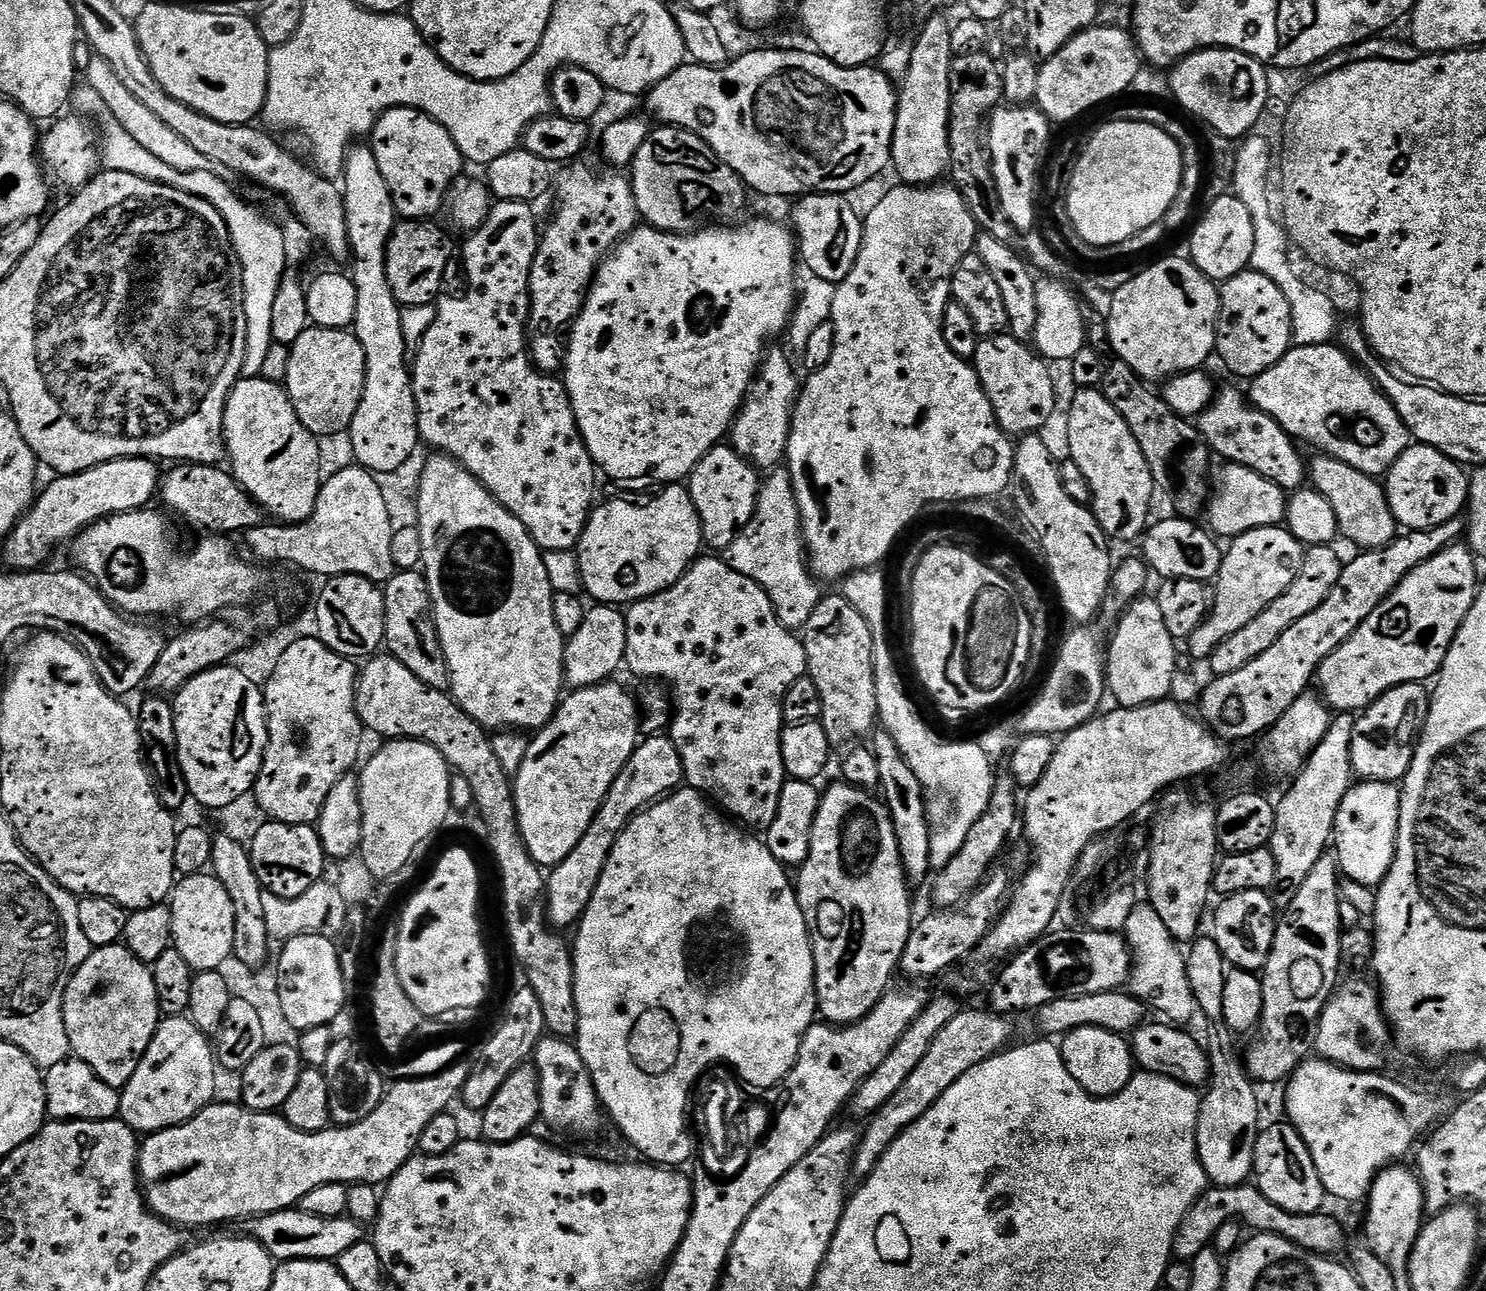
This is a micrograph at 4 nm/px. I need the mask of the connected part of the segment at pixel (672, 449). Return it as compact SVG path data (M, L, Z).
M747 220L735 226L705 226L687 234L638 226L609 252L596 271L592 286L584 297L584 309L578 314L568 337L568 356L564 360L562 379L572 403L574 418L578 422L580 436L586 442L586 450L592 456L597 469L603 475L605 472L610 479L644 480L656 472L657 478L664 480L663 482L687 481L705 454L717 447L723 441L720 440L723 436L725 439L729 435L736 417L744 407L748 389L752 387L773 343L771 340L775 336L785 335L798 299L798 240L791 227L783 228L772 220Z

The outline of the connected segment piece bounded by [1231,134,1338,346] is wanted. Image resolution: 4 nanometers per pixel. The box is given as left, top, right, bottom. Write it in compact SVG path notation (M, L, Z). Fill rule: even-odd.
M1257 134L1243 137L1236 148L1231 191L1239 200L1246 202L1246 210L1250 210L1250 216L1254 218L1256 241L1250 268L1258 274L1266 274L1266 278L1270 278L1270 282L1274 282L1274 286L1282 290L1292 311L1292 338L1297 345L1331 344L1338 332L1337 310L1330 298L1320 294L1311 283L1308 285L1306 281L1300 280L1299 274L1292 269L1292 260L1288 257L1288 248L1290 249L1288 233L1278 219L1277 209L1276 212L1272 209L1272 200L1268 197L1270 192L1268 175L1274 165L1272 156L1274 149L1270 146L1270 142L1266 142L1266 139Z

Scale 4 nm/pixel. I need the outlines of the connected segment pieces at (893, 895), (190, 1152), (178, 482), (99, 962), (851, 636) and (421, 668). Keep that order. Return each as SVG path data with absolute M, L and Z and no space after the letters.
M847 782L832 784L823 789L820 797L820 809L812 827L810 838L810 854L804 864L799 865L800 877L795 877L794 887L796 897L800 903L802 914L808 923L808 931L812 933L812 953L814 954L814 966L816 967L816 1007L819 1015L827 1023L843 1026L856 1024L863 1016L870 1014L874 1006L889 991L892 975L897 975L900 959L906 950L906 942L910 938L914 927L914 915L912 916L912 892L907 872L904 870L904 859L900 853L900 839L894 828L892 815L887 804L879 795L873 794L867 788L856 788L855 785Z
M457 1062L436 1076L397 1080L385 1091L374 1114L357 1124L329 1126L320 1132L298 1130L276 1112L255 1112L240 1102L213 1102L186 1123L143 1137L138 1148L138 1180L144 1189L144 1199L161 1220L200 1228L203 1224L224 1224L227 1220L247 1222L271 1212L287 1212L295 1209L310 1190L318 1190L318 1186L387 1185L393 1174L419 1149L422 1130L426 1130L430 1118L453 1107L452 1099L463 1093L469 1071L467 1063Z
M181 463L172 473L163 477L162 483L158 489L159 495L164 496L163 507L169 513L177 512L186 523L192 528L197 528L200 534L243 534L249 528L265 523L266 513L261 508L259 502L250 495L246 489L236 480L231 471L225 470L223 467L213 466L211 464L190 464Z
M123 943L93 950L86 962L76 968L76 973L66 986L64 1021L71 1055L86 1062L86 1066L90 1066L102 1082L117 1090L123 1090L130 1078L134 1078L134 1070L138 1070L138 1062L142 1062L161 1019L158 990L154 990L151 967L140 961Z
M825 595L818 606L814 606L814 614L810 614L810 622L806 622L802 630L802 639L808 659L806 675L822 694L820 720L829 745L848 744L859 736L867 737L877 727L880 711L876 689L876 639L866 618L844 595Z
M400 570L383 585L384 594L384 644L387 651L406 670L422 678L426 686L447 689L452 683L446 654L438 638L436 617L432 610L432 595L428 580L420 570Z

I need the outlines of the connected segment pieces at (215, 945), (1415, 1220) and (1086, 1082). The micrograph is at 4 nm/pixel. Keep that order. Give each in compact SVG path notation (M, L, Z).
M201 874L198 876L186 876L177 879L170 897L172 909L172 943L186 958L186 962L192 967L193 973L215 972L226 958L234 955L234 902L230 902L230 894L226 894L226 886L218 882L215 874Z
M1404 1166L1385 1168L1373 1182L1366 1201L1371 1251L1380 1257L1387 1268L1393 1270L1407 1269L1408 1260L1412 1257L1416 1240L1420 1236L1420 1229L1426 1223L1424 1187L1420 1184L1420 1177L1411 1167L1400 1167Z
M1082 1026L1067 1032L1059 1041L1058 1047L1070 1070L1074 1082L1082 1086L1092 1096L1116 1096L1126 1090L1134 1075L1134 1057L1131 1043L1121 1033L1104 1030L1098 1026Z

